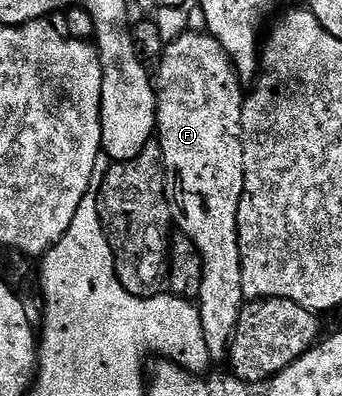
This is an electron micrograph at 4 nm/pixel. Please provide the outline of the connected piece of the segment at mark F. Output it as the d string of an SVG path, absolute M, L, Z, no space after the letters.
M187 32L180 35L176 41L166 43L166 48L162 51L162 65L156 71L156 93L158 96L156 140L162 145L164 168L166 169L166 197L170 199L172 222L181 233L188 236L188 240L192 240L192 244L196 244L196 248L200 252L200 260L204 264L204 284L200 284L200 296L196 300L196 305L200 312L200 322L204 328L204 342L208 344L211 363L225 363L236 332L236 324L240 320L240 312L247 301L242 287L242 265L240 264L240 250L238 248L238 213L240 212L240 200L244 192L244 144L242 143L244 86L234 70L233 62L224 52L224 48L220 48L220 44L209 32Z

